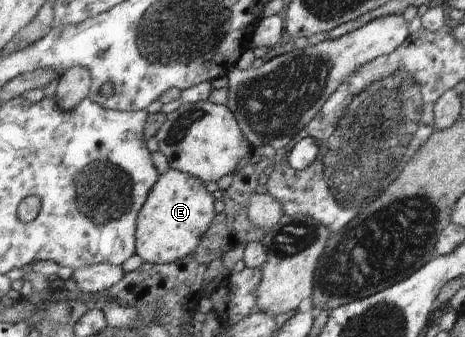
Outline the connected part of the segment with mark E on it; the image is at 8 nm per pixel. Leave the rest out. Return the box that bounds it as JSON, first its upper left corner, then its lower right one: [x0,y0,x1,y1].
[135,169,217,265]

